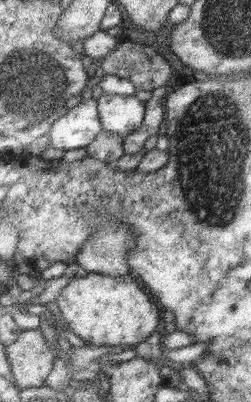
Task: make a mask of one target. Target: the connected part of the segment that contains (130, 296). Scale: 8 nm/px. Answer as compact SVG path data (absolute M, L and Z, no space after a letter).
M88 272L85 276L73 275L59 291L55 302L68 330L93 346L135 346L155 331L162 316L161 307L129 272L114 277Z

